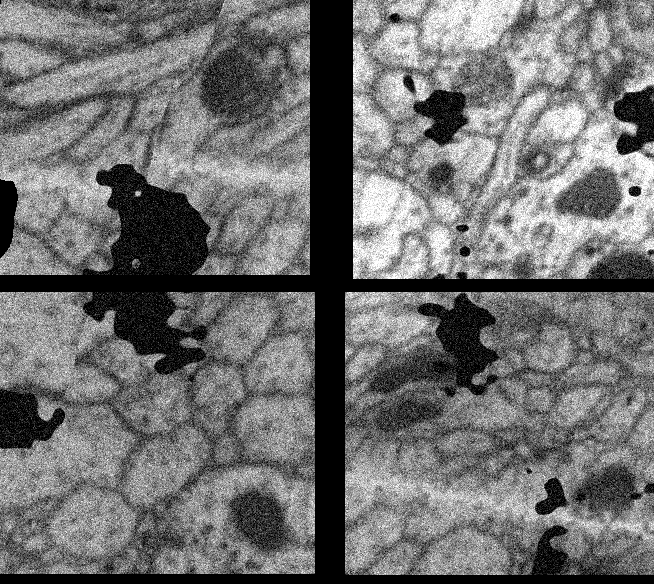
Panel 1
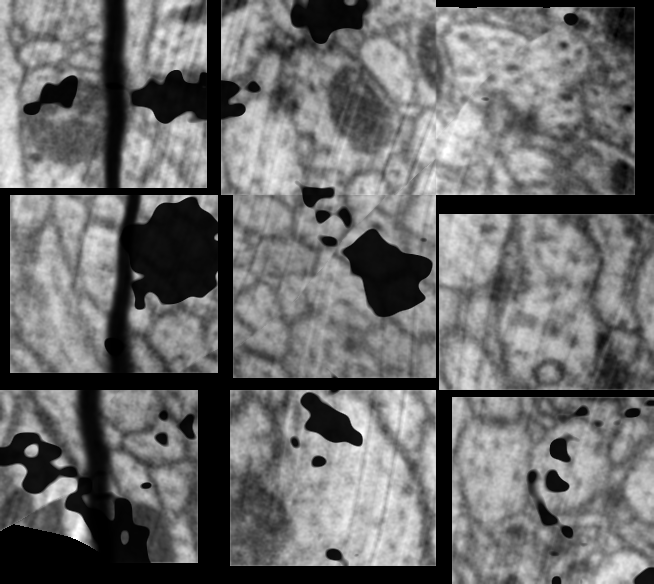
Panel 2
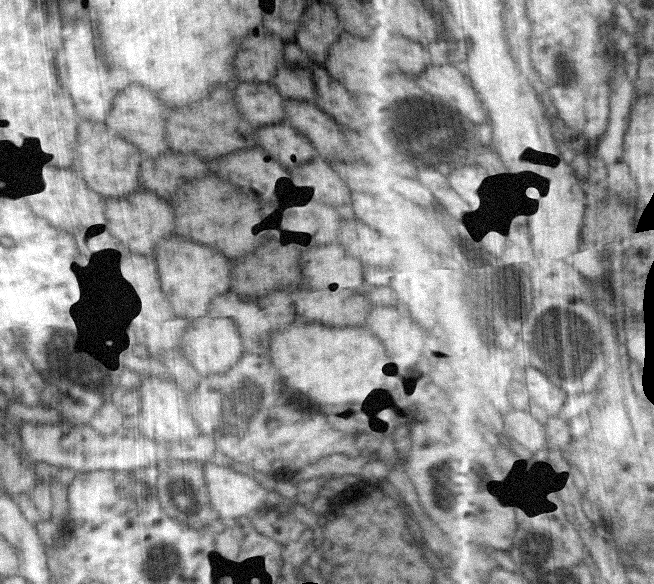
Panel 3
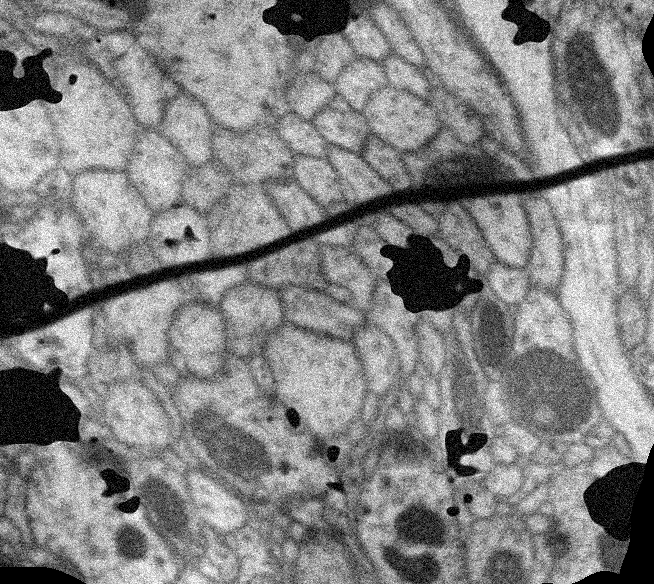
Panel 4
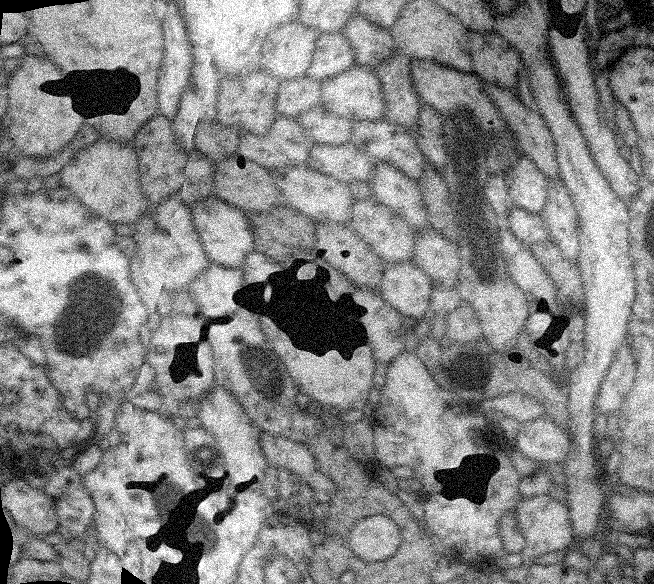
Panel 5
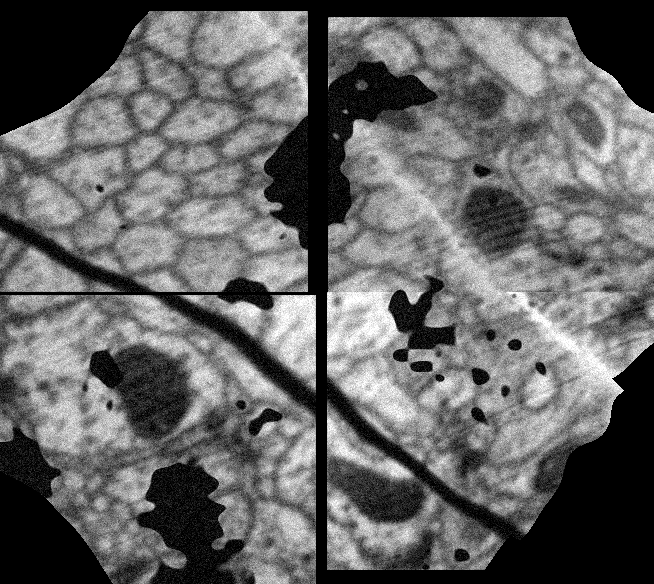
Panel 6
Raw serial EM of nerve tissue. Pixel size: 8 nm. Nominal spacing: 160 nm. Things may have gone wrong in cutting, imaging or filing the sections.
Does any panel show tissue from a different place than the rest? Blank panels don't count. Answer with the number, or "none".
none

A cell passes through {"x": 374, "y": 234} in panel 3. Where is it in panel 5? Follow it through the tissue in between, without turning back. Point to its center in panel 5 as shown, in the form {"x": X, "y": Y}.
{"x": 395, "y": 243}

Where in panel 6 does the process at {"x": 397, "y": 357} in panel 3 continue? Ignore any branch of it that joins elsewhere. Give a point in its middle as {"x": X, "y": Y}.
{"x": 416, "y": 252}

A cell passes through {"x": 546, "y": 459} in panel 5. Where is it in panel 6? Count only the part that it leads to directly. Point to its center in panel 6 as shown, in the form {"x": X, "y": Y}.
{"x": 586, "y": 228}

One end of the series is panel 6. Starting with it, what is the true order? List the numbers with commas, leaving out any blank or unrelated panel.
6, 5, 1, 3, 4, 2

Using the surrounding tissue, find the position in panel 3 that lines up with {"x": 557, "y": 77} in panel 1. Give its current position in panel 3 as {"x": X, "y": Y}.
{"x": 268, "y": 456}

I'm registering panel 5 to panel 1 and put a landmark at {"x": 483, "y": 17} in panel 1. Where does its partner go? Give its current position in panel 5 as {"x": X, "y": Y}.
{"x": 323, "y": 374}

